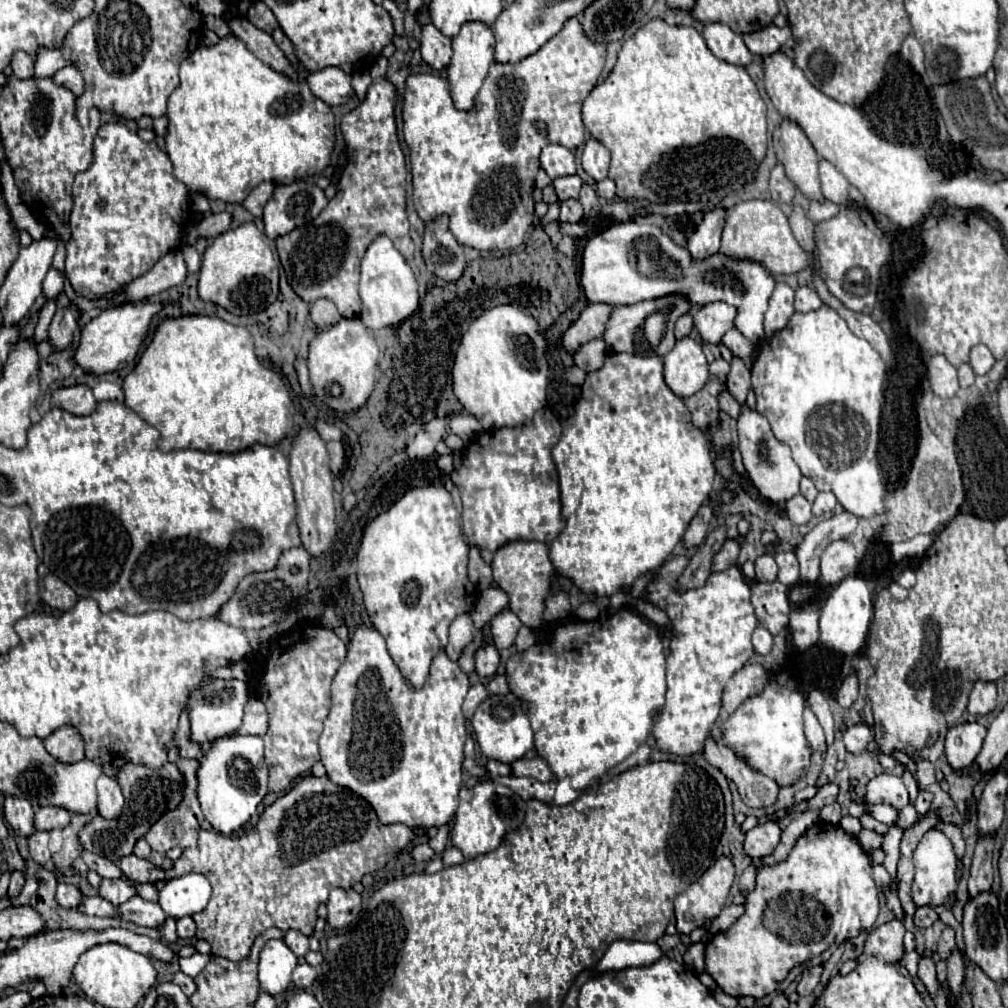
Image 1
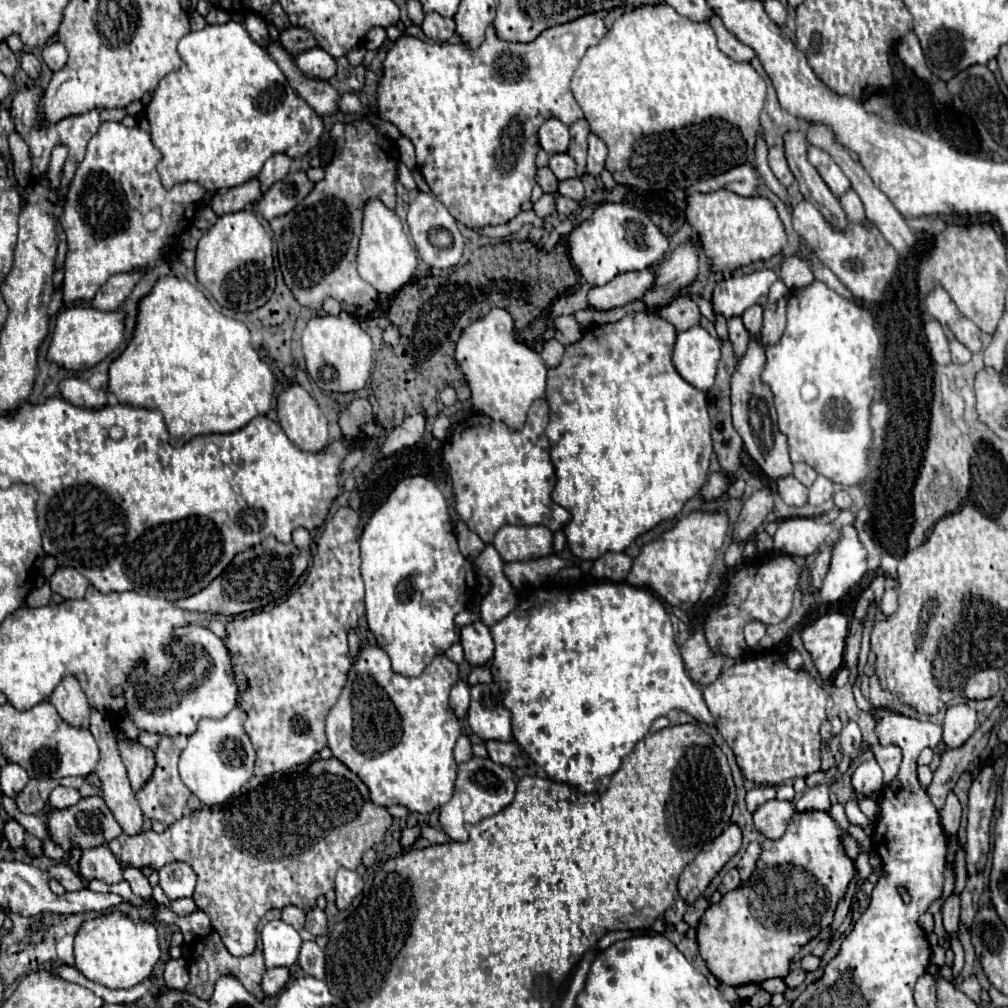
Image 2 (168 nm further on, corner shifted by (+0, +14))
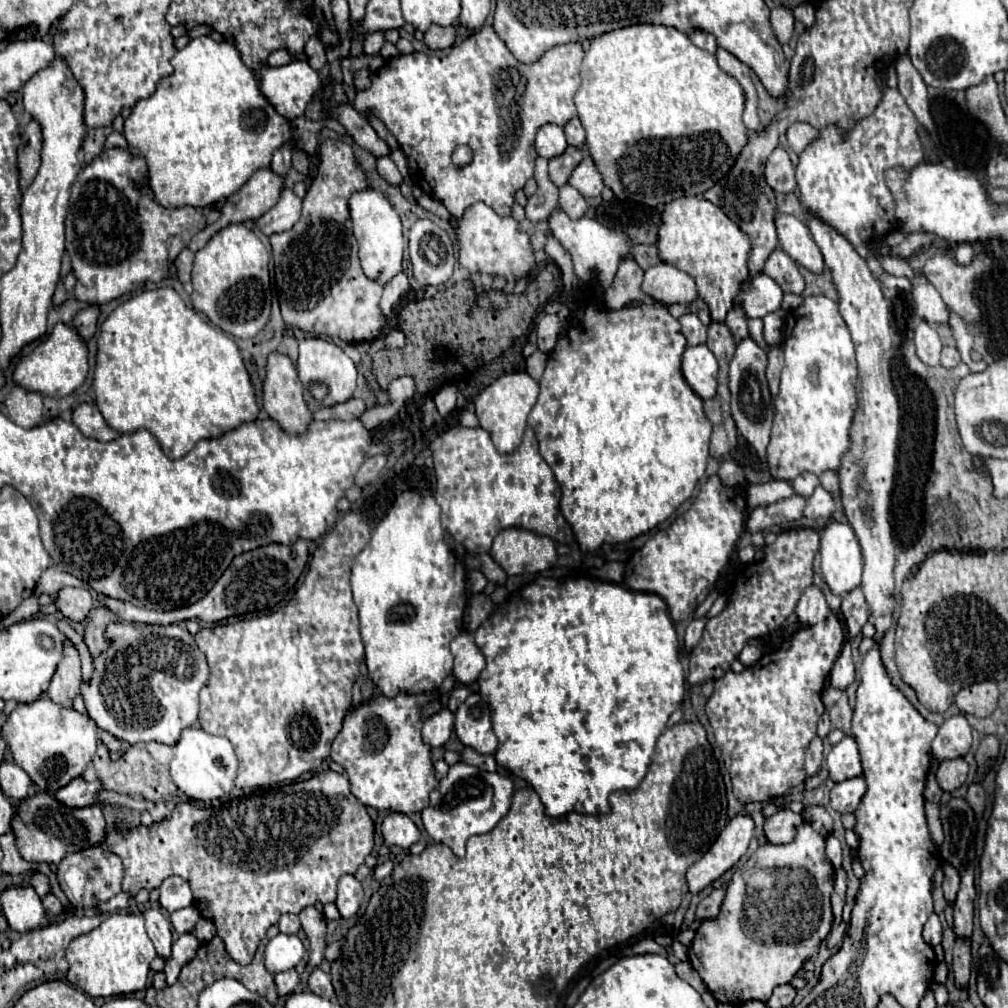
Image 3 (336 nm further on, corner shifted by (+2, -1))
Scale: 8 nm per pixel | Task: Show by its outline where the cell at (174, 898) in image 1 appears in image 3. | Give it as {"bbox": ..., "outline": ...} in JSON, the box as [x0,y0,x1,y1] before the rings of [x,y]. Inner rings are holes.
{"bbox":[159,877,193,913],"outline":[[[167,877],[167,879],[161,883],[159,891],[161,891],[161,899],[159,899],[159,901],[161,901],[161,907],[167,909],[169,913],[193,905],[191,887],[189,887],[189,883],[183,881],[181,877]]]}

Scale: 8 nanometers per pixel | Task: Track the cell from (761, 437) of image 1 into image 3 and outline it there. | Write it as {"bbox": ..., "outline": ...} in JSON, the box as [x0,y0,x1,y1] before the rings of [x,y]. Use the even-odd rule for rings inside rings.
{"bbox":[729,337,775,461],"outline":[[[747,337],[743,343],[737,345],[735,357],[731,359],[729,369],[729,389],[731,389],[731,415],[737,425],[737,431],[745,437],[747,445],[755,451],[759,461],[765,461],[771,425],[775,417],[775,407],[771,401],[771,393],[765,379],[765,367],[767,367],[767,353],[761,349],[751,337]]]}

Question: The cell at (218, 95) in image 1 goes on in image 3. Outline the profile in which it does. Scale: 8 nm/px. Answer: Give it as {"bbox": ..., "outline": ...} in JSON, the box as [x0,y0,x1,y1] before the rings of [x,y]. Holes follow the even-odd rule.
{"bbox":[125,37,293,209],"outline":[[[197,37],[197,39],[191,39],[191,43],[183,49],[179,49],[175,53],[175,57],[171,59],[173,67],[175,67],[175,73],[167,79],[161,79],[159,81],[159,87],[155,91],[155,95],[151,95],[149,99],[141,99],[135,107],[133,107],[133,113],[125,119],[125,137],[127,137],[127,143],[129,143],[129,149],[131,153],[135,155],[143,155],[147,159],[147,167],[149,167],[149,187],[153,189],[155,193],[155,199],[159,205],[167,207],[167,209],[175,209],[175,207],[183,207],[183,205],[191,205],[191,207],[207,207],[207,205],[213,205],[221,199],[227,199],[229,195],[233,195],[235,191],[239,191],[247,181],[249,177],[259,171],[259,169],[267,169],[269,163],[271,163],[271,157],[277,149],[281,149],[283,145],[289,143],[291,135],[293,135],[293,129],[291,129],[291,123],[281,117],[277,113],[277,109],[267,101],[267,97],[261,93],[261,87],[259,87],[259,75],[249,69],[243,61],[241,61],[241,53],[237,51],[235,45],[231,43],[217,43],[213,41],[211,37]]]}

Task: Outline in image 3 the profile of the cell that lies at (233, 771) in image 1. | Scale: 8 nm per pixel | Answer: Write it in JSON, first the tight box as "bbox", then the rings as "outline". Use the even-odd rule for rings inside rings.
{"bbox":[171,727,239,803],"outline":[[[191,727],[183,731],[179,743],[173,745],[173,761],[171,761],[173,783],[193,801],[211,803],[215,799],[227,797],[235,789],[237,769],[239,769],[237,755],[227,737],[217,737],[199,727]]]}

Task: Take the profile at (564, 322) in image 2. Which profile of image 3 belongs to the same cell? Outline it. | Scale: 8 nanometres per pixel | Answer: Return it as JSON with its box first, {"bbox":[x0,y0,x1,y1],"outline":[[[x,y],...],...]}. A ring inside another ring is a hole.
{"bbox":[537,315,561,353],"outline":[[[545,315],[539,323],[537,323],[537,345],[539,351],[543,353],[551,353],[557,345],[561,333],[561,321],[557,315]]]}

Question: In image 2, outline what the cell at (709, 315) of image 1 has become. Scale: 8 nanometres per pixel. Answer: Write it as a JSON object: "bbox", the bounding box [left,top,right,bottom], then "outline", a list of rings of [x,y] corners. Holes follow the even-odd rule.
{"bbox":[713,268,777,318],"outline":[[[761,268],[751,274],[731,276],[717,282],[713,290],[713,308],[725,318],[741,316],[749,306],[757,304],[761,296],[769,294],[771,284],[777,280],[777,274],[771,268]]]}

